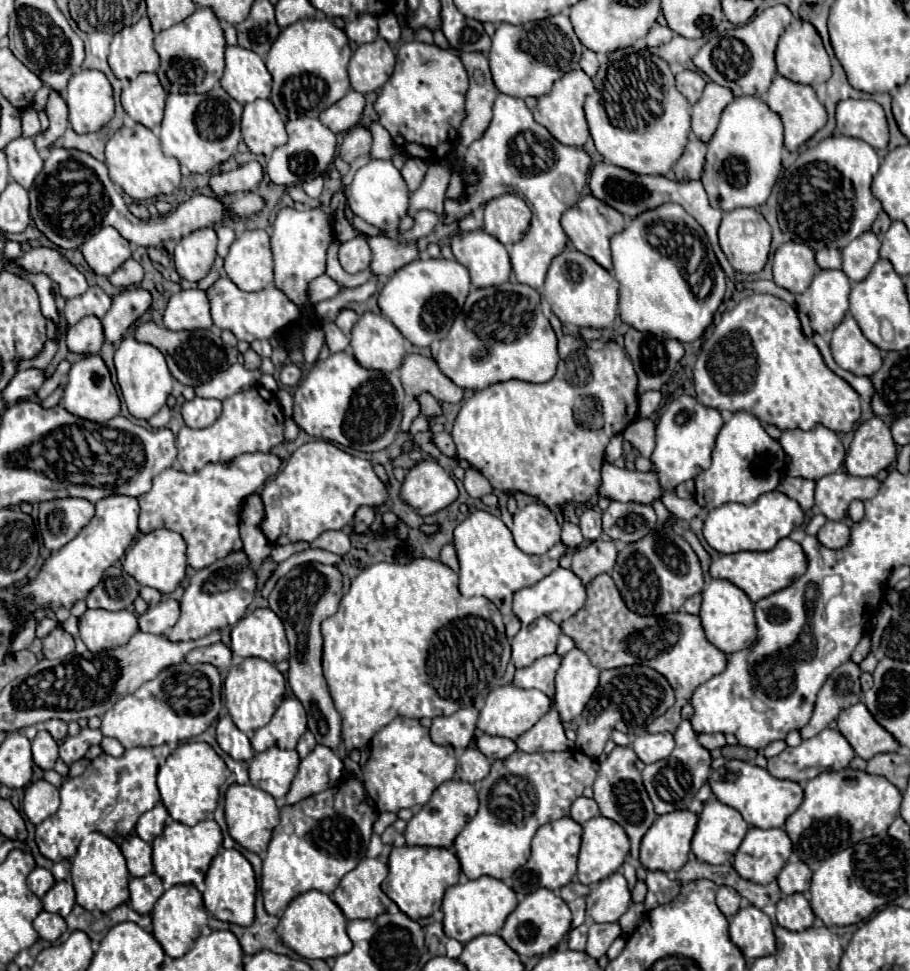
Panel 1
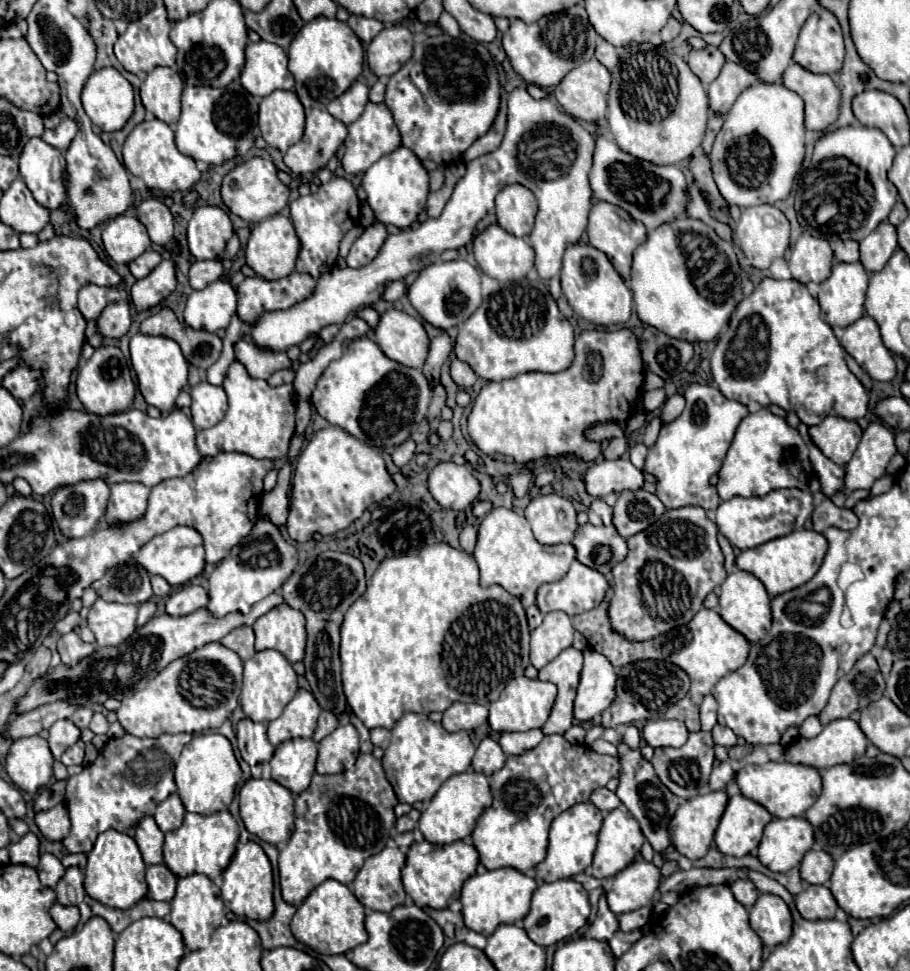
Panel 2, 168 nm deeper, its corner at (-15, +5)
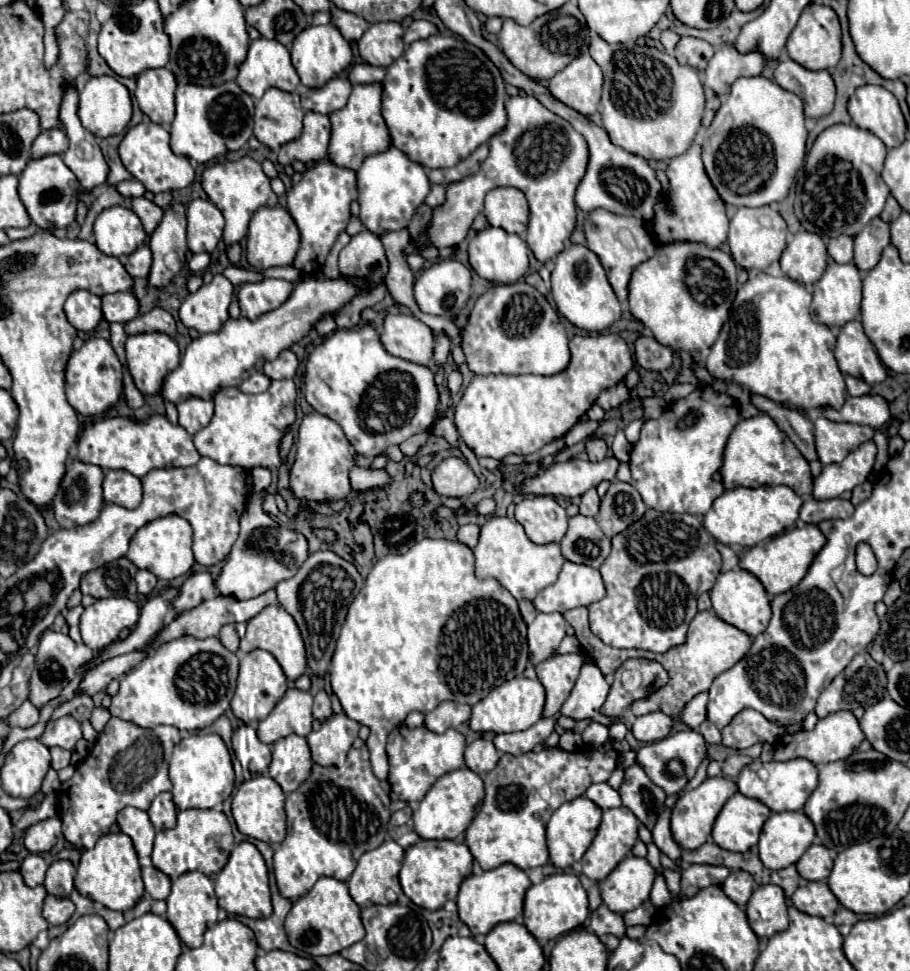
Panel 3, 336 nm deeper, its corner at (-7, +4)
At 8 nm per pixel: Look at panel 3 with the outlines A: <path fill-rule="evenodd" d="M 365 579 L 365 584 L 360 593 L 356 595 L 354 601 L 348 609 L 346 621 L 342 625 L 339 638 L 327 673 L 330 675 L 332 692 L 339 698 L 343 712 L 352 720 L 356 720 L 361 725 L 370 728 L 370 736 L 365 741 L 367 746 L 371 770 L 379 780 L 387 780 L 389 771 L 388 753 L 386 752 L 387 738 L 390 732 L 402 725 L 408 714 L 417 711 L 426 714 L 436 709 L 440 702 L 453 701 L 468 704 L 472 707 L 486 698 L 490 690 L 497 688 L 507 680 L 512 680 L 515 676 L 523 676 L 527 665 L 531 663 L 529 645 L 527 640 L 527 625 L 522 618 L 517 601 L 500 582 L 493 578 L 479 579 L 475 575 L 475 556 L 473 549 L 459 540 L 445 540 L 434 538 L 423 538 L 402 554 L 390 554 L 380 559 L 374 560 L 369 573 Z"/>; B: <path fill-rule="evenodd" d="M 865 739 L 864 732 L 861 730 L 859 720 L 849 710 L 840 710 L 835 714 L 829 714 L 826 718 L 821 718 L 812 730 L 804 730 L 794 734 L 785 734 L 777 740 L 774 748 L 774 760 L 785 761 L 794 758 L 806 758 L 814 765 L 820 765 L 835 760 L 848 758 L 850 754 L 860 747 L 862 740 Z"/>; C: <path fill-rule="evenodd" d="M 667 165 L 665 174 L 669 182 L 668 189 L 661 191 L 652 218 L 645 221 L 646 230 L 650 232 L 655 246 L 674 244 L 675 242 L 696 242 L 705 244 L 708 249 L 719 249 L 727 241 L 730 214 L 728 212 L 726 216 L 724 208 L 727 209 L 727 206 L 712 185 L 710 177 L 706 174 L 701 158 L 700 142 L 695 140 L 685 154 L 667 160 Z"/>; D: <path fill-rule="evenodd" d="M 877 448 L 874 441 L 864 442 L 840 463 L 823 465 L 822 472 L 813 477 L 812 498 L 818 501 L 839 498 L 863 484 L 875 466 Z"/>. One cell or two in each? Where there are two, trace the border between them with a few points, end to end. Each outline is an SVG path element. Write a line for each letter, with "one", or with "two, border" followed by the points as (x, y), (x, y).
A: one
B: one
C: one
D: one

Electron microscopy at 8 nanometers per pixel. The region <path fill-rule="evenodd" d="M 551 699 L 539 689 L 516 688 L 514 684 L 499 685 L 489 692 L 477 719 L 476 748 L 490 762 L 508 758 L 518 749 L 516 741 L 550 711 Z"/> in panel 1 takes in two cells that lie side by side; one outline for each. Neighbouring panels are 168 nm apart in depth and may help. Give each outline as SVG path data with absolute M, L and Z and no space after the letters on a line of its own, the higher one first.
M514 684L499 685L489 692L484 706L479 710L476 729L477 732L510 738L517 741L519 736L525 734L536 722L550 711L551 699L539 689L516 688Z
M482 732L475 734L477 742L476 748L480 750L490 762L496 762L499 759L508 758L518 749L516 741L510 738L489 736Z

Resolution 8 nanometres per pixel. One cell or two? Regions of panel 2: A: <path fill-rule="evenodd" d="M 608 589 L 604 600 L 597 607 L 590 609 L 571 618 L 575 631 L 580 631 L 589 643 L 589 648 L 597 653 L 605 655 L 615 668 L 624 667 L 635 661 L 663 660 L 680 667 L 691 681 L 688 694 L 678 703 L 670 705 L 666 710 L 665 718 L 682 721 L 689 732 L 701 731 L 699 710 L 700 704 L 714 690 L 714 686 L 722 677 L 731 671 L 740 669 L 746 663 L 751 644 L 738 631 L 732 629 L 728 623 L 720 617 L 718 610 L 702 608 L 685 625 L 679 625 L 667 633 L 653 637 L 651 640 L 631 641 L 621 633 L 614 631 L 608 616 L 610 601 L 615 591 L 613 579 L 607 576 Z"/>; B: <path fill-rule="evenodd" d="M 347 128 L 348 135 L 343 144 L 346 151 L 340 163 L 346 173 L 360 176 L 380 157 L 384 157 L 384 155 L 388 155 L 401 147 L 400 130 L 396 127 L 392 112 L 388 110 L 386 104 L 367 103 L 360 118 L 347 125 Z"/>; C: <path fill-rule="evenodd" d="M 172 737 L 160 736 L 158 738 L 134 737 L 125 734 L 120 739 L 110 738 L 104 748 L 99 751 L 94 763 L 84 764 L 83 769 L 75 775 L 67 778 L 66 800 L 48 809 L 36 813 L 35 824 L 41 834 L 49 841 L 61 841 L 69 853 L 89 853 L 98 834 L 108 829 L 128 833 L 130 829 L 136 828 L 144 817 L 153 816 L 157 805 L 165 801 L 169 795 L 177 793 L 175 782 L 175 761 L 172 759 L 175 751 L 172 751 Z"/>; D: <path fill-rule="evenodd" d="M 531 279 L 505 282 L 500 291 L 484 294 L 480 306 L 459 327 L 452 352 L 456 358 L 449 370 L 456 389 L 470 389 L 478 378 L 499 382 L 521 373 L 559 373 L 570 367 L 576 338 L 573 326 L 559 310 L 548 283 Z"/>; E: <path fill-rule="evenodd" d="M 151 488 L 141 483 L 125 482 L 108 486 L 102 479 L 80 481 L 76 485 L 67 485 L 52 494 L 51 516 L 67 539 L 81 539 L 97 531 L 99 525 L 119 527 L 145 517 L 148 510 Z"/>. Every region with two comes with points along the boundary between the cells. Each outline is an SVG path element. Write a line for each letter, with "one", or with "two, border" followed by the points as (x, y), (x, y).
A: one
B: one
C: two, border (64, 803), (70, 826), (68, 833), (61, 842)
D: two, border (456, 358), (462, 360), (478, 377)
E: two, border (109, 486), (109, 497), (104, 513), (101, 516), (100, 524)

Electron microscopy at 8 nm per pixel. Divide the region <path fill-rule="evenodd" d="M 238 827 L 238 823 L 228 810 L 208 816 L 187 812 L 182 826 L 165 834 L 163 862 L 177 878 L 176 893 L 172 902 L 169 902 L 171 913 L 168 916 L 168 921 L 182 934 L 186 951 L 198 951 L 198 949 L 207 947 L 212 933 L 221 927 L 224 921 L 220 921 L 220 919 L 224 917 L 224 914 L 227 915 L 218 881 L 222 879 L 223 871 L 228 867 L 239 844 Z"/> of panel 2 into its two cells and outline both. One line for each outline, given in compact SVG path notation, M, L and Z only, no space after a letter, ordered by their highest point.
M228 810L208 816L187 812L182 826L165 834L163 862L176 878L202 874L218 883L239 844L238 827L238 823Z
M202 874L177 878L176 893L169 905L171 906L171 913L168 916L168 921L182 934L186 951L198 951L198 949L207 947L212 933L221 927L224 921L220 921L220 919L224 917L224 914L227 915L222 901L220 885Z

